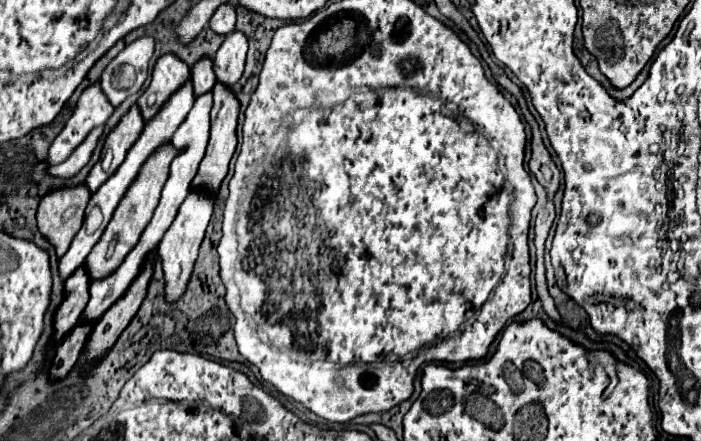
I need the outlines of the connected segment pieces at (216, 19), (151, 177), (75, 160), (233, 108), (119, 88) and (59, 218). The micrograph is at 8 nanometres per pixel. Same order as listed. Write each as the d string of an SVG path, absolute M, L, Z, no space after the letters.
M222 4L210 18L210 28L218 34L230 34L236 24L236 8L232 4Z
M164 142L142 164L138 176L128 186L124 198L118 202L118 208L114 210L114 216L108 222L102 238L98 240L98 244L92 248L92 252L86 258L86 268L88 268L90 280L96 280L100 276L108 276L110 272L114 272L120 266L120 260L124 260L124 256L136 246L136 240L140 238L144 224L148 224L148 220L152 218L152 208L156 208L156 200L160 200L160 188L164 186L164 180L168 178L168 164L172 162L174 156L176 156L176 148L168 142Z
M104 126L94 128L94 130L88 134L88 138L84 140L84 144L80 144L80 148L76 148L76 152L72 152L72 156L70 156L68 160L64 160L64 162L60 162L58 166L52 166L52 168L50 168L50 174L60 176L60 178L72 178L72 176L90 160L92 150L96 148L96 142L98 142L102 130L104 130Z
M216 82L216 86L212 88L214 94L214 106L212 106L212 130L210 130L210 142L208 142L208 150L206 156L198 168L196 180L192 182L194 186L202 186L202 188L210 188L210 190L218 190L222 178L228 172L228 162L236 150L236 126L238 126L238 114L240 114L240 100L236 98L236 94L230 90L230 86Z
M138 38L128 44L102 72L102 88L114 108L138 92L148 76L148 62L154 54L154 38Z
M86 184L74 188L50 190L38 206L38 230L56 246L56 254L64 256L72 238L82 226L84 208L90 200Z

